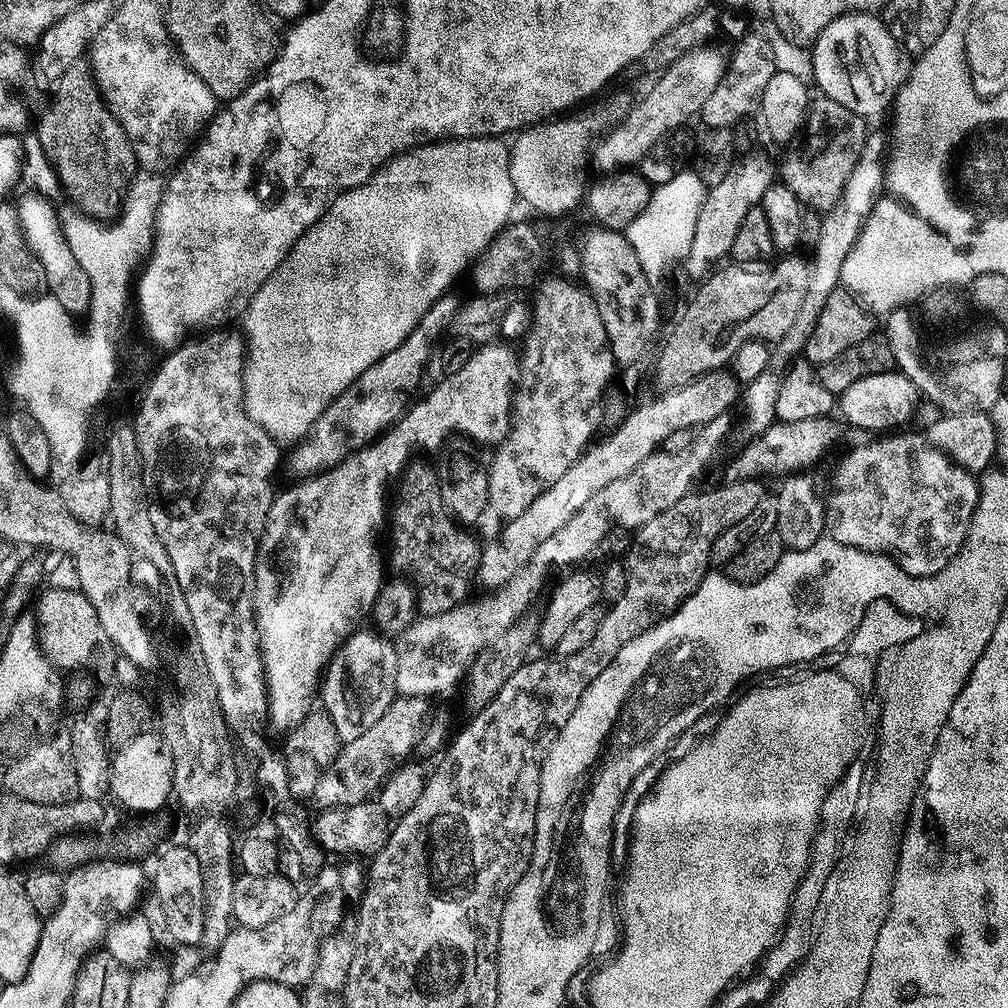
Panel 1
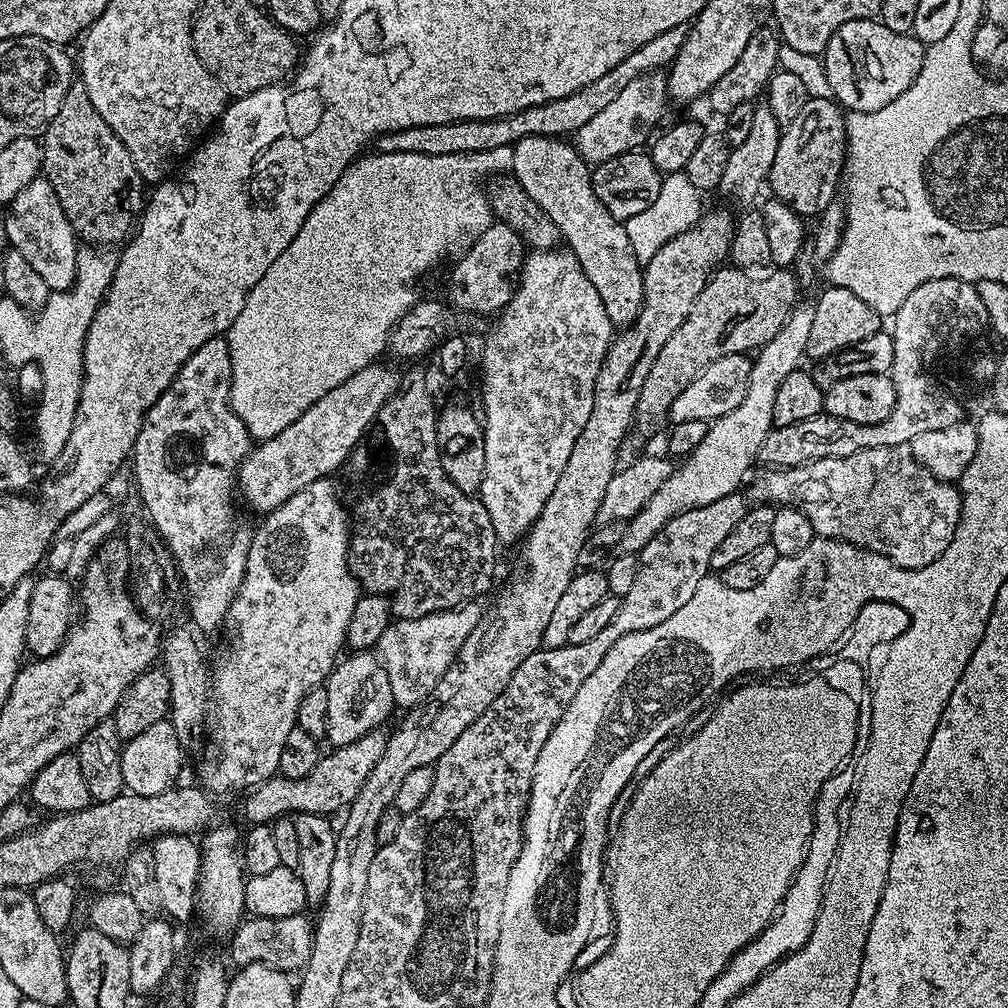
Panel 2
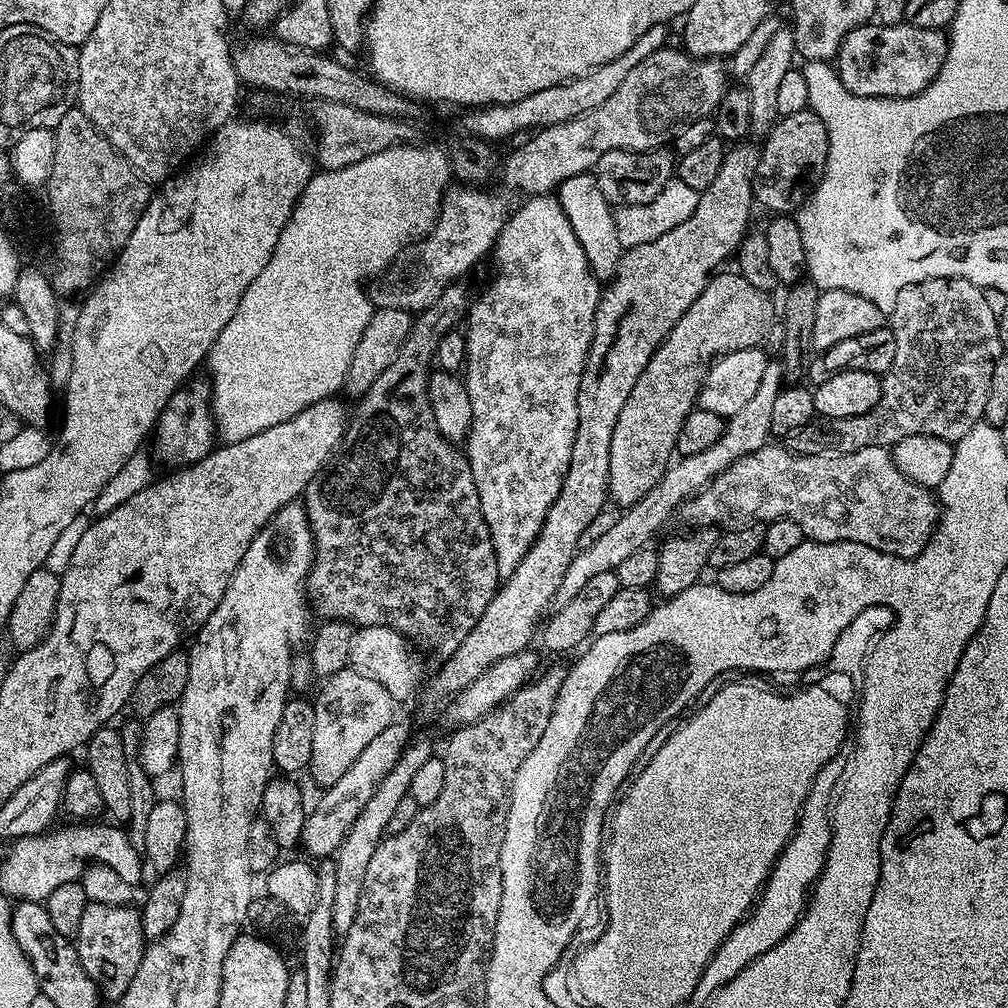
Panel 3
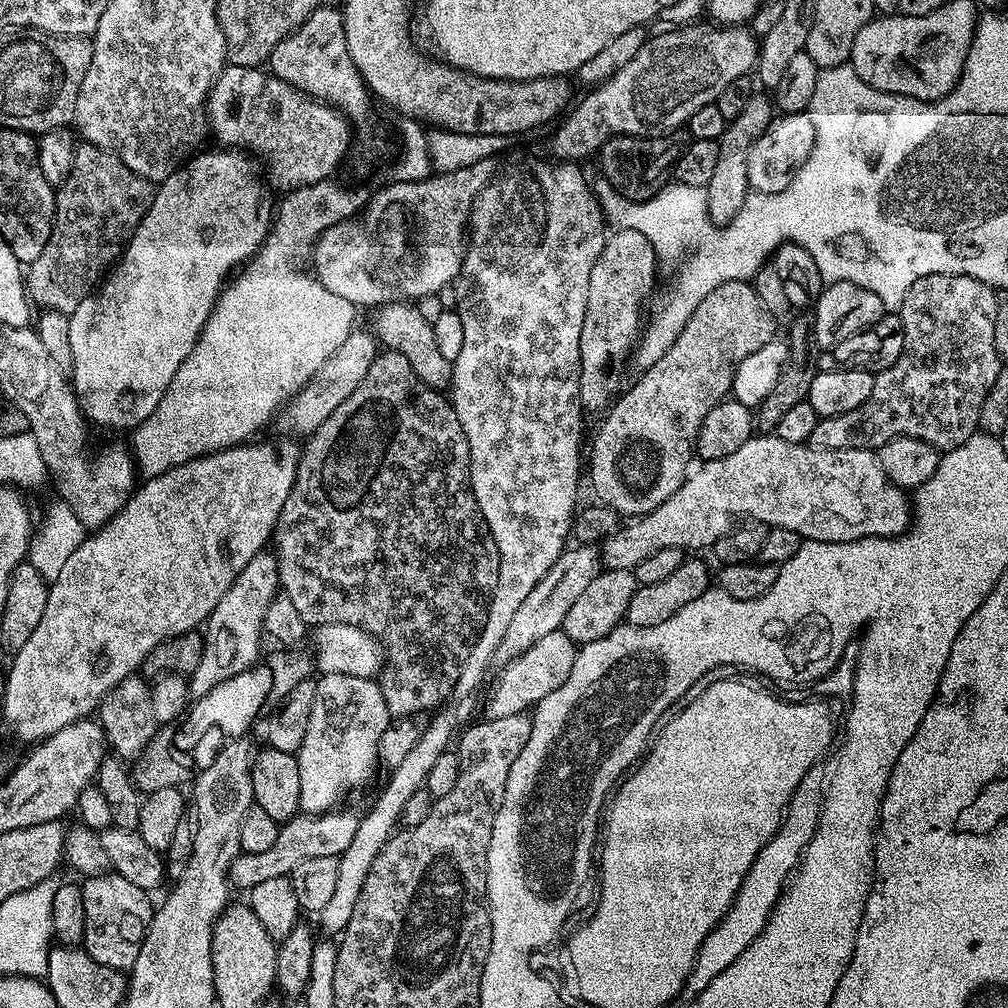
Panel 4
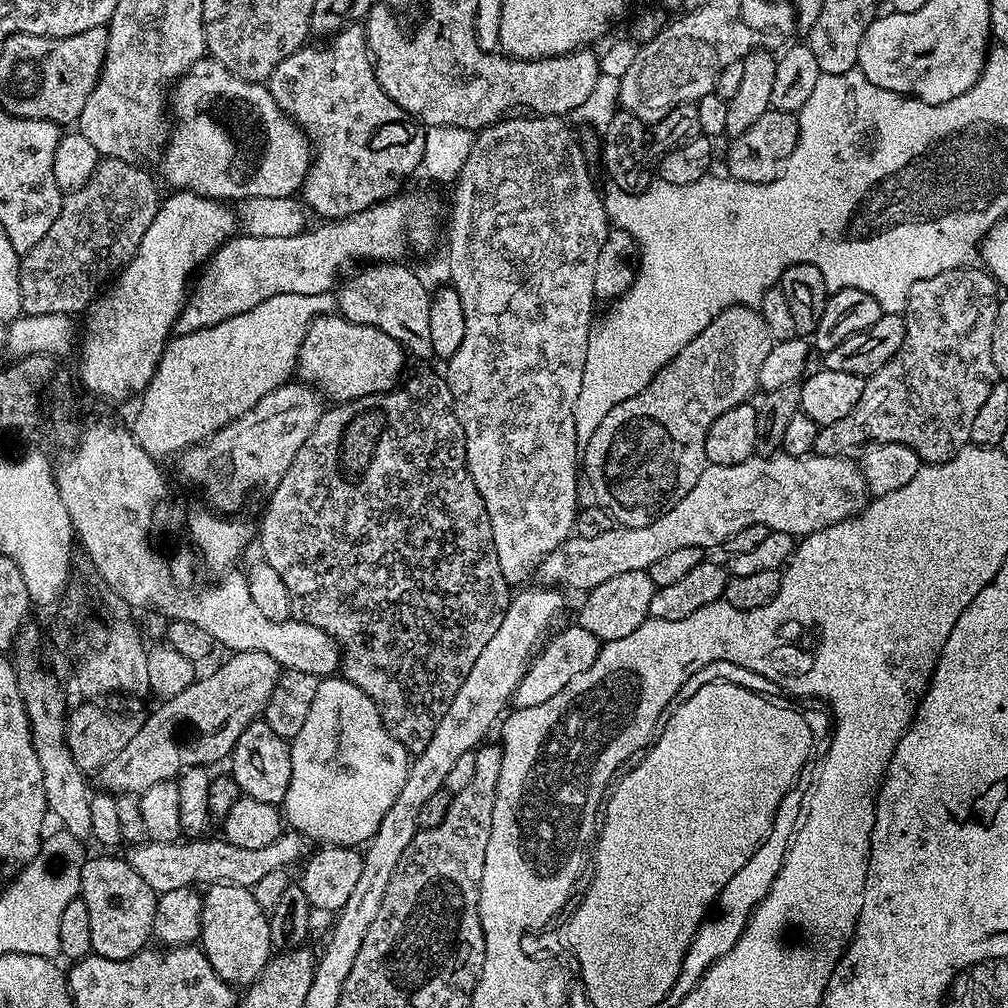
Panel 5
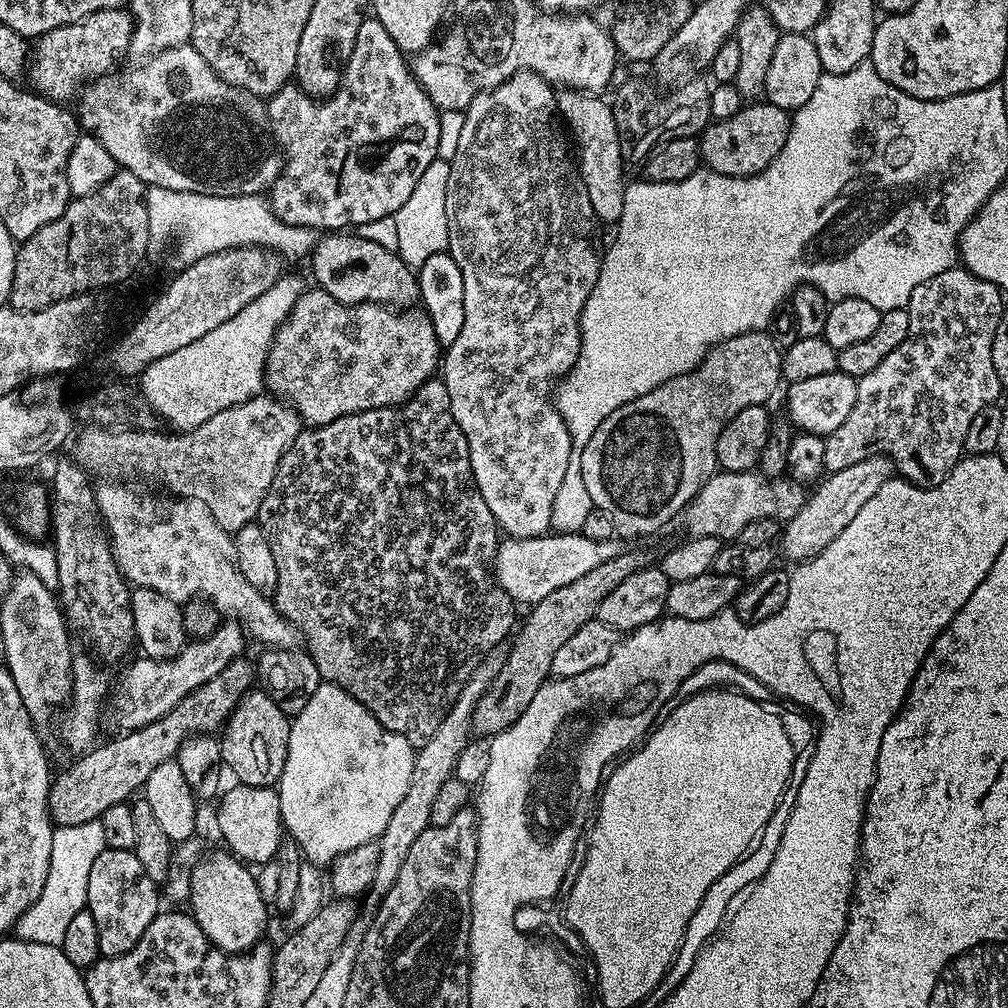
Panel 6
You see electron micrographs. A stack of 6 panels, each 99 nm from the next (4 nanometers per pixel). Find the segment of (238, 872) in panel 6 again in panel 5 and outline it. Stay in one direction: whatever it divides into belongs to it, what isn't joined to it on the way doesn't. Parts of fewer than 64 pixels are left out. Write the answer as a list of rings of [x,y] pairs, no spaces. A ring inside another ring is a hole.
[[[209,884],[202,899],[204,905],[198,944],[203,948],[210,966],[214,966],[219,976],[230,985],[253,984],[274,955],[269,913],[255,900],[253,889],[233,884]]]

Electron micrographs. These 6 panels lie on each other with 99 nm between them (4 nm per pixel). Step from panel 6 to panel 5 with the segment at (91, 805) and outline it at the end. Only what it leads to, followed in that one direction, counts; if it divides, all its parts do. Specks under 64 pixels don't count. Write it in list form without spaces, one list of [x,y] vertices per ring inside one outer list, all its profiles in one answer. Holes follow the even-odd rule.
[[[255,650],[232,652],[225,664],[220,664],[209,676],[196,678],[188,688],[176,697],[160,702],[156,709],[141,723],[139,730],[118,750],[114,758],[107,760],[98,773],[99,787],[113,794],[135,792],[137,794],[150,790],[150,786],[158,786],[158,782],[175,780],[184,768],[197,766],[213,766],[219,760],[227,761],[232,755],[232,747],[238,742],[242,730],[250,726],[252,721],[263,713],[264,707],[274,694],[274,686],[280,680],[282,667],[270,658],[269,654]]]

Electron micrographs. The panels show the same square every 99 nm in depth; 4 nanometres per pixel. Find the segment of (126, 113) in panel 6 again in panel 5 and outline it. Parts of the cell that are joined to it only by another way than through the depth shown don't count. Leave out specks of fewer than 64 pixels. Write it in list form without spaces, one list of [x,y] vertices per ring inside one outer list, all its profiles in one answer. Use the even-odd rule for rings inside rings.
[[[199,60],[170,92],[170,116],[176,119],[170,143],[163,149],[164,161],[159,175],[176,190],[197,192],[221,202],[243,202],[251,198],[295,197],[303,189],[308,167],[312,164],[312,146],[291,116],[280,109],[270,94],[267,83],[244,80],[217,60]]]

